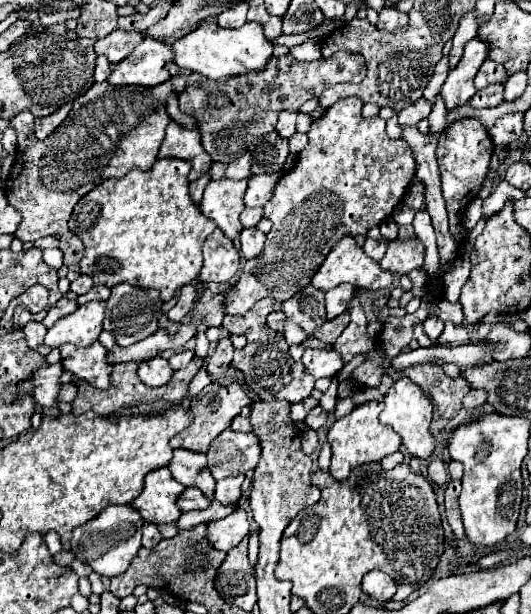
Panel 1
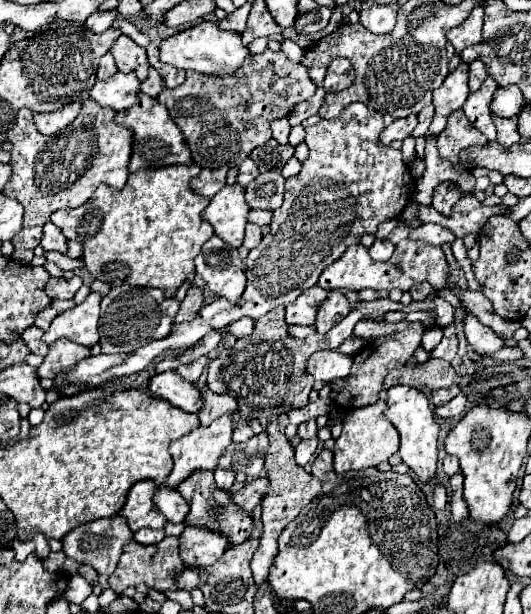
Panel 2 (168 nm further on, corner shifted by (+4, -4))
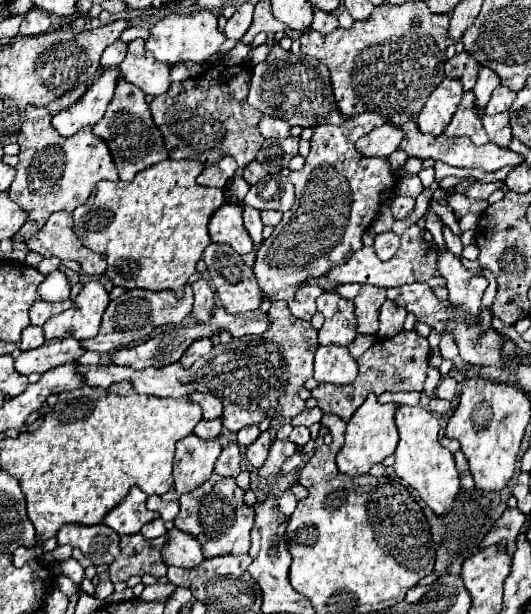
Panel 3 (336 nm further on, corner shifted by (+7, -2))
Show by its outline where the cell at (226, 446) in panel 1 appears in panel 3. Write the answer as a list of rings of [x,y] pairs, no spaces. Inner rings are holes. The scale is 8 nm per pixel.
[[[262,432],[256,442],[252,442],[250,446],[246,446],[246,460],[254,466],[254,468],[260,468],[268,456],[268,448],[270,448],[270,434],[268,432]]]

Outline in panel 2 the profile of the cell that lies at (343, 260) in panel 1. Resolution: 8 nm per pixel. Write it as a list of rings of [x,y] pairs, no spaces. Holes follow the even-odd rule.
[[[405,238],[397,244],[397,266],[393,262],[375,262],[369,256],[369,250],[363,244],[353,244],[353,248],[347,248],[347,252],[333,262],[329,268],[325,268],[325,272],[319,276],[319,286],[325,290],[363,290],[363,288],[371,288],[371,290],[393,290],[399,288],[403,292],[407,292],[413,284],[419,282],[427,282],[435,288],[435,290],[443,290],[449,284],[449,264],[445,260],[445,254],[439,246],[431,246],[423,240],[411,240]]]

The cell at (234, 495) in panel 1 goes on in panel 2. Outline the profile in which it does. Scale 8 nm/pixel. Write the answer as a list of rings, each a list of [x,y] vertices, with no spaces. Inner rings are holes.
[[[217,468],[215,470],[215,482],[219,488],[225,488],[229,490],[235,482],[235,472],[233,470],[225,470],[225,468]]]

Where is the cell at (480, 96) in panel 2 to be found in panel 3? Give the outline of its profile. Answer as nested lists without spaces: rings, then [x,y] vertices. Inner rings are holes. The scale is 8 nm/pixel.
[[[480,68],[480,76],[478,76],[478,82],[474,86],[474,104],[478,108],[478,116],[482,118],[484,116],[484,108],[490,100],[490,94],[494,92],[494,88],[500,84],[500,78],[494,70],[488,70],[488,68]]]

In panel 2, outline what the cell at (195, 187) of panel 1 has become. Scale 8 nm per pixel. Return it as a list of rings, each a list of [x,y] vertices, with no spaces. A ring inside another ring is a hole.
[[[221,166],[221,168],[215,168],[215,170],[201,170],[199,176],[195,176],[191,180],[191,188],[197,192],[197,194],[203,194],[203,196],[215,196],[227,182],[227,172],[229,172],[229,166]]]

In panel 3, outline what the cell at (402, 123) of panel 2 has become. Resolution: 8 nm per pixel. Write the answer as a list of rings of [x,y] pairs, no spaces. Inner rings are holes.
[[[386,122],[380,128],[374,128],[364,138],[360,138],[356,142],[358,144],[356,148],[366,156],[386,158],[398,148],[398,142],[402,142],[402,130],[398,130],[398,126]]]

